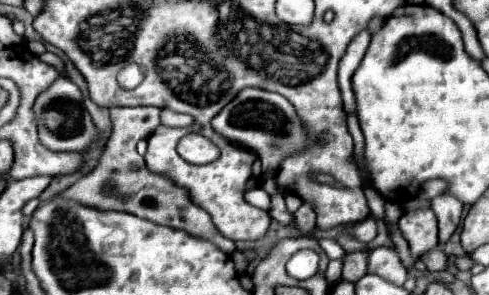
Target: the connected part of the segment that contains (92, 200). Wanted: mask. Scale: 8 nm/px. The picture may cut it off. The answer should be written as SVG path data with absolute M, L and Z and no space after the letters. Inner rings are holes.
M137 106L137 108L111 108L111 122L113 122L113 134L109 138L109 144L107 144L97 168L93 168L87 176L83 176L71 188L67 188L63 192L63 196L77 200L85 206L101 208L101 210L125 210L125 212L131 212L139 218L151 220L161 226L171 224L169 228L177 228L177 230L185 230L187 234L201 236L201 238L213 242L221 252L233 254L235 242L221 236L221 232L215 228L211 216L207 212L203 212L203 208L199 208L191 200L189 192L185 188L175 186L165 176L153 174L147 168L143 156L137 152L137 142L141 138L147 138L161 122L165 126L189 126L191 116L179 114L173 110L165 110L165 108L159 110L153 106Z

